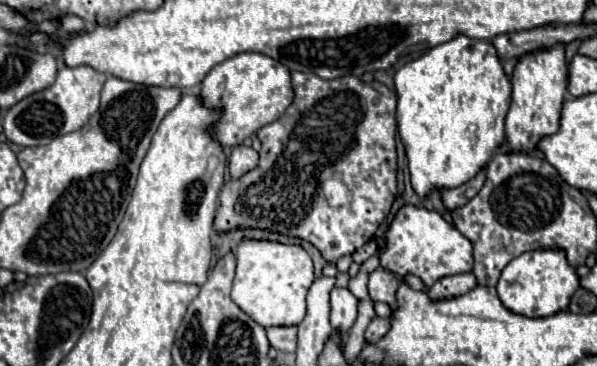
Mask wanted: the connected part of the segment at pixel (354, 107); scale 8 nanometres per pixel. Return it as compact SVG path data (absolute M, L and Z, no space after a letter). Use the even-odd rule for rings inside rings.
M293 71L291 83L293 83L295 97L293 97L291 105L287 107L287 111L277 121L261 127L259 133L257 133L259 137L263 137L261 163L253 171L245 173L241 179L231 179L223 185L223 189L219 193L219 209L217 209L217 215L215 215L215 231L219 235L225 235L225 233L235 231L235 229L265 229L265 231L271 229L273 233L281 233L281 235L299 237L303 241L309 241L311 245L315 245L319 249L319 253L323 255L323 259L327 263L337 263L339 257L353 255L361 245L365 245L365 241L371 241L375 237L377 229L381 227L381 223L389 215L391 205L395 201L395 195L397 195L397 179L395 179L395 175L397 175L397 155L395 155L395 105L397 105L397 95L391 89L387 89L383 83L363 83L355 75L347 75L347 77L341 77L341 79L327 81L327 79L317 77L315 73ZM323 175L325 175L325 181L327 179L339 181L339 189L341 189L339 197L331 197L331 185L325 185L325 197L323 197Z

